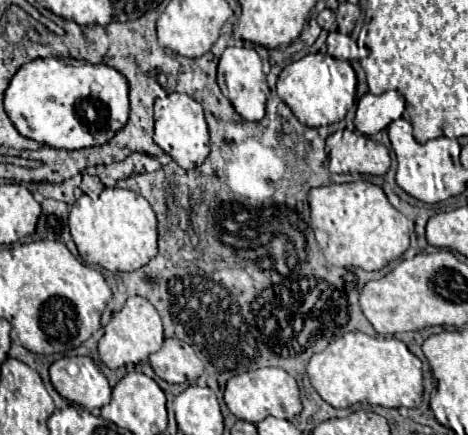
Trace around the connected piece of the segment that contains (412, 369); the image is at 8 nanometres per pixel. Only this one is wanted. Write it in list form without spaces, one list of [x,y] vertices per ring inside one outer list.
[[[358,331],[346,333],[322,353],[312,355],[308,377],[320,397],[336,409],[364,401],[394,409],[420,407],[422,403],[422,363],[402,341],[392,337],[372,337]]]

